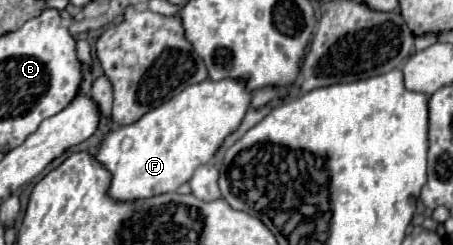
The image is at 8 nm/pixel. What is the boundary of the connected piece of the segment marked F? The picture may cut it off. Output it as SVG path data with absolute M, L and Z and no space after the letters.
M203 80L149 110L141 120L109 132L97 150L97 160L113 174L111 198L137 200L175 192L193 176L197 166L215 156L223 140L239 128L249 106L251 90L243 80Z

